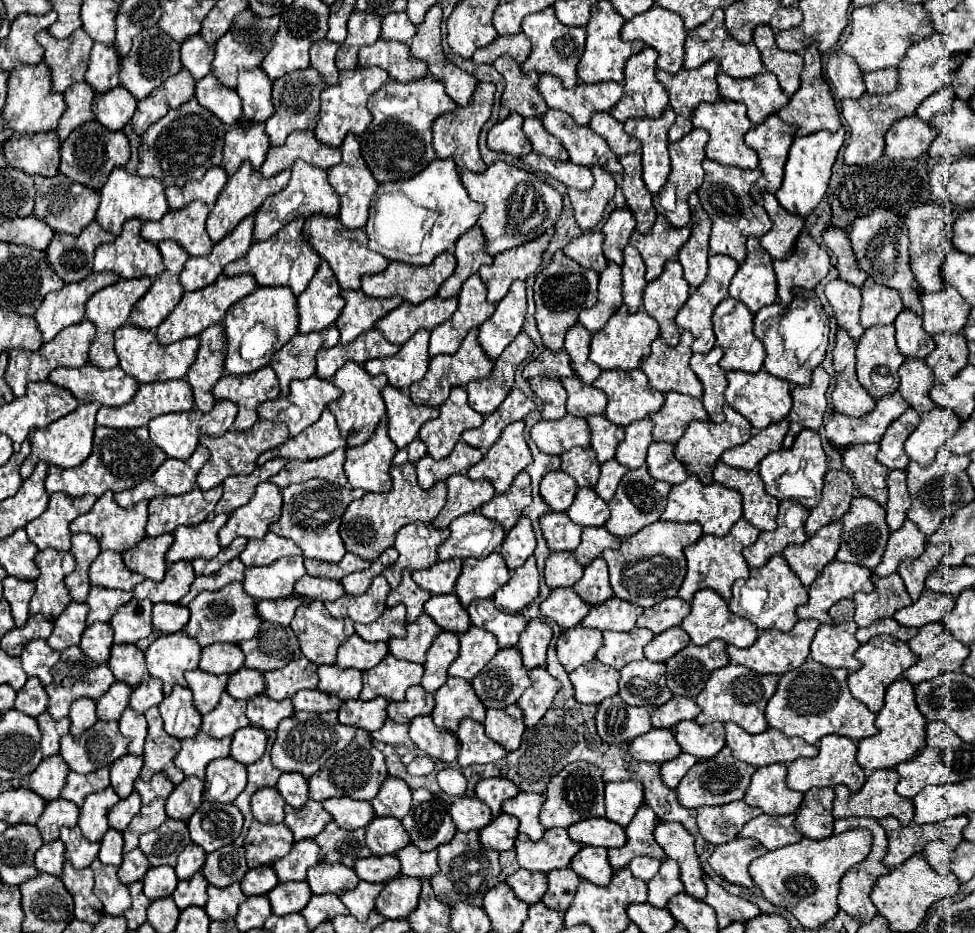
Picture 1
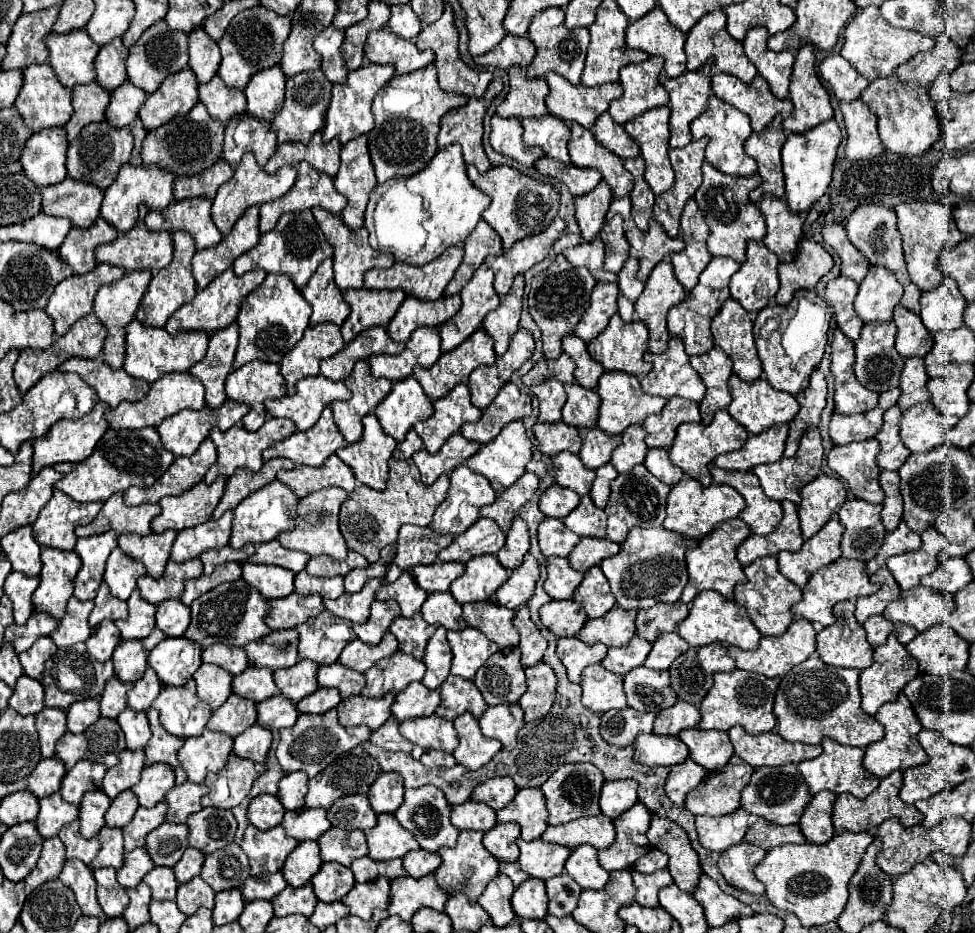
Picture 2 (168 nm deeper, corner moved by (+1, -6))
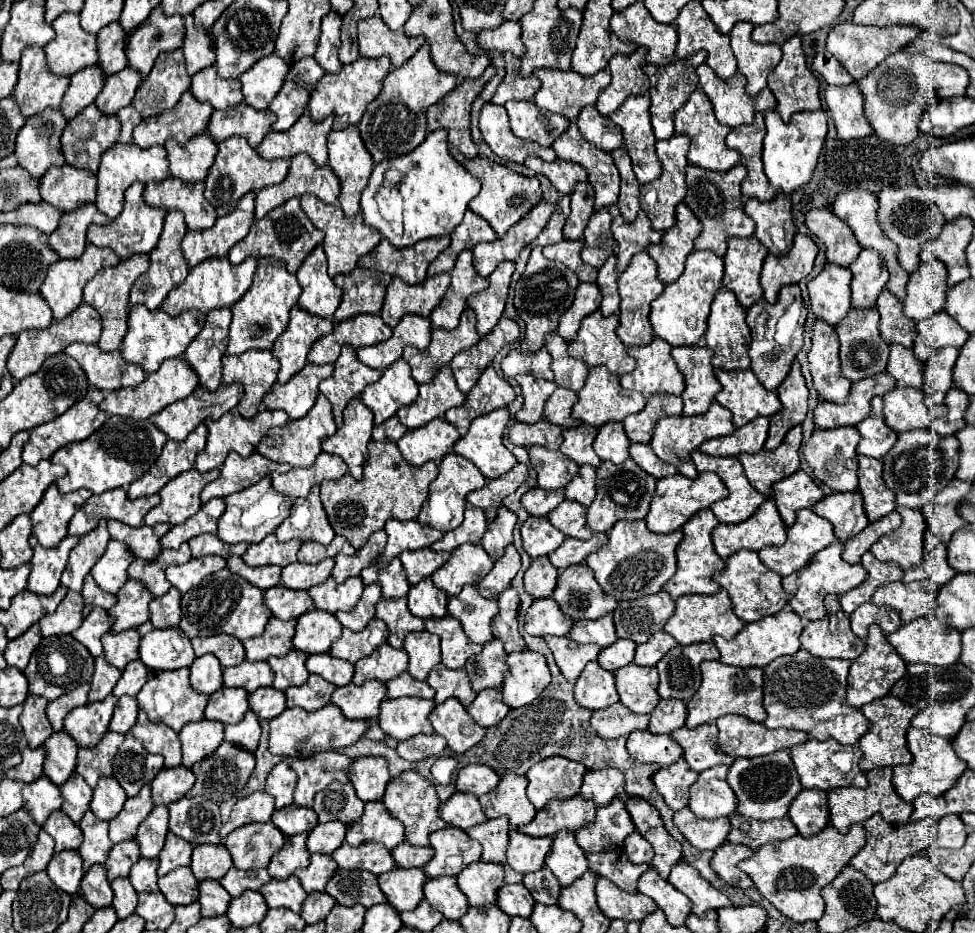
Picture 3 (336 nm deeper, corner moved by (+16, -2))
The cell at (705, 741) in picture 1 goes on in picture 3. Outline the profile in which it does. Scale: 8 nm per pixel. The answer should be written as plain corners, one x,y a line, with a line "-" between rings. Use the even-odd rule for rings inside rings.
714,723
700,725
694,729
682,727
670,733
670,737
682,745
684,759
694,771
704,771
716,765
732,765
732,757
722,753
718,747
718,729

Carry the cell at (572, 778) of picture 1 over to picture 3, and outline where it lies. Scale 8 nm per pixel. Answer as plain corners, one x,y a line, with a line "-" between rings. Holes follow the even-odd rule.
546,757
528,773
528,799
536,809
548,805
550,799
568,799
582,787
586,767
566,757

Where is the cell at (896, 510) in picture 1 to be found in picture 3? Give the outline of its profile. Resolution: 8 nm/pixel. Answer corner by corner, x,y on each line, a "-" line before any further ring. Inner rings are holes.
858,455
858,463
858,491
864,499
864,513
870,521
876,521
896,509
896,499
882,479
882,463
878,459

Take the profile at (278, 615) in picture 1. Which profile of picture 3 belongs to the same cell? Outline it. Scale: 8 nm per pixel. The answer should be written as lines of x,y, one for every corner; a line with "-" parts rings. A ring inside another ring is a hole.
276,585
268,591
264,591
264,599
272,615
278,619
298,619
306,611
314,609
314,603
308,595
308,591
296,591
296,589
286,589
282,585

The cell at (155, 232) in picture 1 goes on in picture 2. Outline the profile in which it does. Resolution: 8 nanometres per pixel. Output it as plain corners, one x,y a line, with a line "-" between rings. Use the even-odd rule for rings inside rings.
203,197
173,201
167,211
151,211
145,217
145,225
151,233
189,233
195,241
195,251
209,249
221,241
221,233
211,221
211,201

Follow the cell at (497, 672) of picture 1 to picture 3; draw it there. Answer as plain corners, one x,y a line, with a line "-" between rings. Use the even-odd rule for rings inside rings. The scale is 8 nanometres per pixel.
490,639
484,643
482,653
468,659
464,669
470,675
472,689
478,693
488,687
500,687
506,673
506,651
500,643
500,639

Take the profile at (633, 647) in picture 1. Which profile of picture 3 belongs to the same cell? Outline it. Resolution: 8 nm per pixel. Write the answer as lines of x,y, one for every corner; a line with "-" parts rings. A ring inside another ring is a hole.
618,639
614,645
606,647
600,651
598,655
598,665
606,671
616,671
624,665
630,665
632,659
634,659
634,649
636,649
636,643
634,641
628,641
628,639

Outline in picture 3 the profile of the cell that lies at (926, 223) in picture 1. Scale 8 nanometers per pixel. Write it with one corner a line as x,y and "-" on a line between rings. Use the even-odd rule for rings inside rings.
908,185
908,187
886,187
878,193
878,223
882,227
882,231
898,245
898,261
906,271
916,271
916,267
920,265
920,249
926,241
934,239
940,229
944,227
946,219
940,215
938,207
934,203
930,203
924,195
922,187
916,185

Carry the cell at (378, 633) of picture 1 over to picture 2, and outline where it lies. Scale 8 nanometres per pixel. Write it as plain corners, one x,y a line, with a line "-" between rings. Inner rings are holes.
375,601
371,605
371,617
363,625
353,625
357,637
367,645
377,645
381,637
389,631
393,619
401,615
399,605
395,601

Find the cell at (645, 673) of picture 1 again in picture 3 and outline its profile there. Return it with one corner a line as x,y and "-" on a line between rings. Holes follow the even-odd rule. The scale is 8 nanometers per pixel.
630,663
614,673
620,703
634,713
652,713
660,697
656,693
656,667
640,667

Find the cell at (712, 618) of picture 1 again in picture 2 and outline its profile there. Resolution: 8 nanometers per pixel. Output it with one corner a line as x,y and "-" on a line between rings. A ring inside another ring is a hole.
703,591
699,597
695,597
693,605
691,605
691,613
685,621
681,621
677,625
677,633
691,645
691,647
703,647
715,641
727,643
727,645
735,645
739,649
751,651
759,645
761,641
761,633
757,631
757,627
751,623
747,611
743,607
739,607
735,601
727,601
723,599
723,595
715,593
715,591

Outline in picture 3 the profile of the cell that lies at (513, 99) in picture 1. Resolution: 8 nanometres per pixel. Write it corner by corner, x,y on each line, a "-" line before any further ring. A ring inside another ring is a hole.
504,53
504,61
506,61
506,77
498,85
496,95
492,97
492,103
504,105
506,101
512,101
512,99
518,99
518,101
532,99
536,95
536,91
540,89
538,77
536,75
522,77
520,75
520,59
514,53

